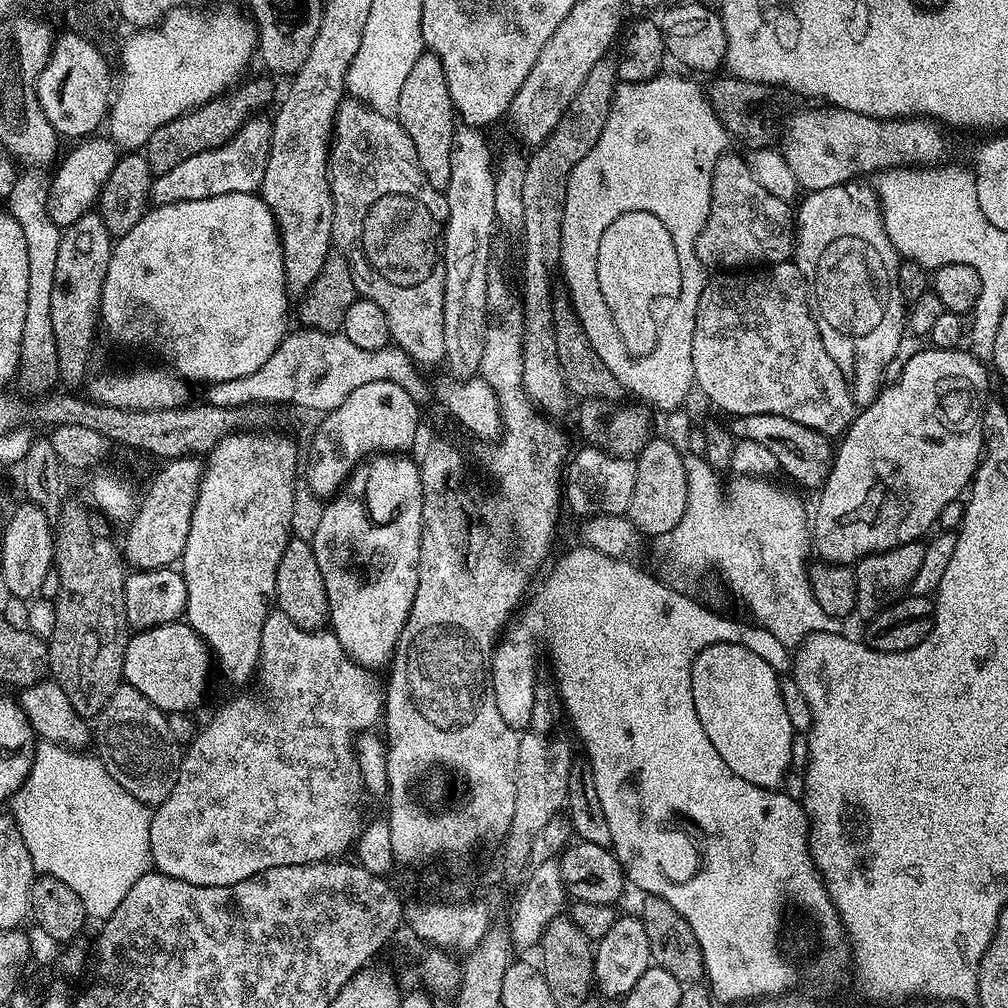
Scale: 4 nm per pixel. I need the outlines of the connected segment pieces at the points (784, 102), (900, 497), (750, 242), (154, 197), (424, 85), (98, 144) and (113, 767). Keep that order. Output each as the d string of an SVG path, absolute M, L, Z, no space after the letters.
M731 74L724 76L707 87L706 95L729 137L733 141L741 140L751 150L768 150L779 145L788 121L797 111L797 97L783 86L739 80Z
M925 346L921 352L916 352L904 364L900 377L892 385L881 387L874 402L867 406L853 419L852 425L844 433L834 452L834 463L830 474L826 478L823 488L819 489L820 501L816 504L816 516L814 512L814 523L810 532L814 537L814 552L821 561L830 564L855 565L856 561L872 552L885 552L894 546L910 544L921 539L920 535L927 530L931 524L939 521L942 510L955 500L965 495L966 489L971 485L972 478L976 474L976 467L980 464L986 452L986 433L984 431L984 406L990 399L988 393L988 376L990 372L987 367L980 365L980 360L960 348L933 348Z
M731 154L722 156L712 175L708 221L696 239L700 263L708 270L748 270L753 266L791 261L794 256L794 208L788 204L791 203L785 197L770 194L756 181L749 165L747 168Z
M264 118L247 120L221 148L194 154L194 158L186 158L186 162L178 162L174 170L159 173L152 182L151 203L159 206L214 198L218 194L259 193L260 183L266 174L272 137L271 123L267 119L260 119Z
M425 54L418 58L418 62L414 62L402 86L394 116L400 121L406 134L410 134L410 142L414 142L414 154L418 154L416 164L422 174L426 174L430 186L447 189L450 182L452 137L456 134L458 117L450 98L450 86L446 86L446 74L438 57Z
M84 138L79 141L77 148L68 152L64 161L59 161L60 169L48 181L48 197L46 198L46 210L49 221L56 224L61 230L78 222L87 212L97 207L100 191L104 183L110 178L110 170L114 170L118 159L118 151L108 140L96 140L97 138Z
M121 682L118 690L110 694L110 702L94 720L94 748L95 744L98 759L106 766L110 778L122 790L134 794L138 802L155 806L170 798L170 790L178 782L182 746L170 730L168 716L150 698L134 690L134 686Z

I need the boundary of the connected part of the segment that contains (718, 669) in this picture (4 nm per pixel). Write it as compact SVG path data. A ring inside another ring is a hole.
M730 642L714 643L714 645L708 646L697 654L691 666L691 696L695 706L695 713L698 714L698 720L702 723L702 728L706 731L706 736L709 738L711 745L714 746L714 750L716 750L719 757L726 762L726 766L730 768L733 774L746 782L750 782L752 785L757 785L760 788L767 788L769 790L779 789L783 785L781 783L786 776L786 772L792 760L792 742L794 740L792 718L788 712L782 694L778 676L779 673L777 672L777 669L772 668L764 657L754 654L748 647Z

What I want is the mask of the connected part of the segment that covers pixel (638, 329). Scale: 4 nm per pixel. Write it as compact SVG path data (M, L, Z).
M631 212L622 214L600 239L598 290L602 290L604 308L610 323L616 327L620 341L631 356L649 356L658 346L661 321L656 320L656 303L671 301L680 293L680 259L670 238L670 230L658 222L655 213Z

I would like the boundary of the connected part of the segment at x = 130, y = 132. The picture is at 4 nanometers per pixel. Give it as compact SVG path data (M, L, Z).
M181 6L169 12L159 26L133 31L120 52L120 76L118 72L118 87L110 104L110 124L112 120L113 134L120 136L122 143L129 144L132 147L129 149L147 145L150 134L158 126L229 91L245 75L244 67L254 60L258 48L256 26L247 15L216 12L207 16L204 12L187 12L186 8Z

